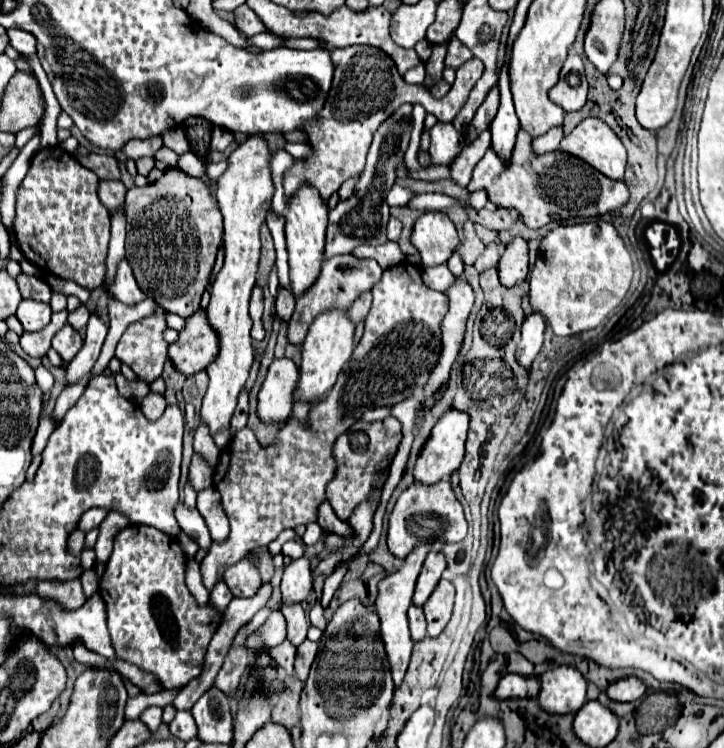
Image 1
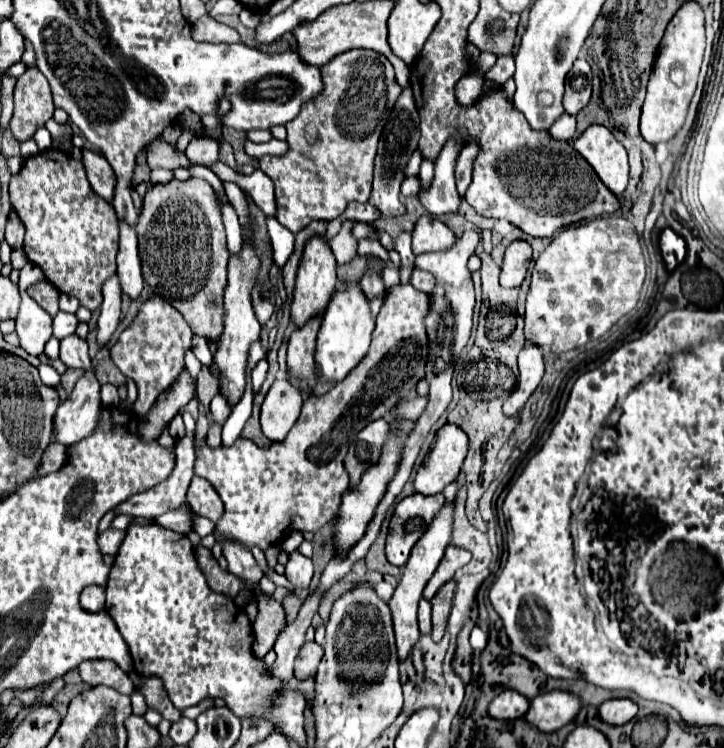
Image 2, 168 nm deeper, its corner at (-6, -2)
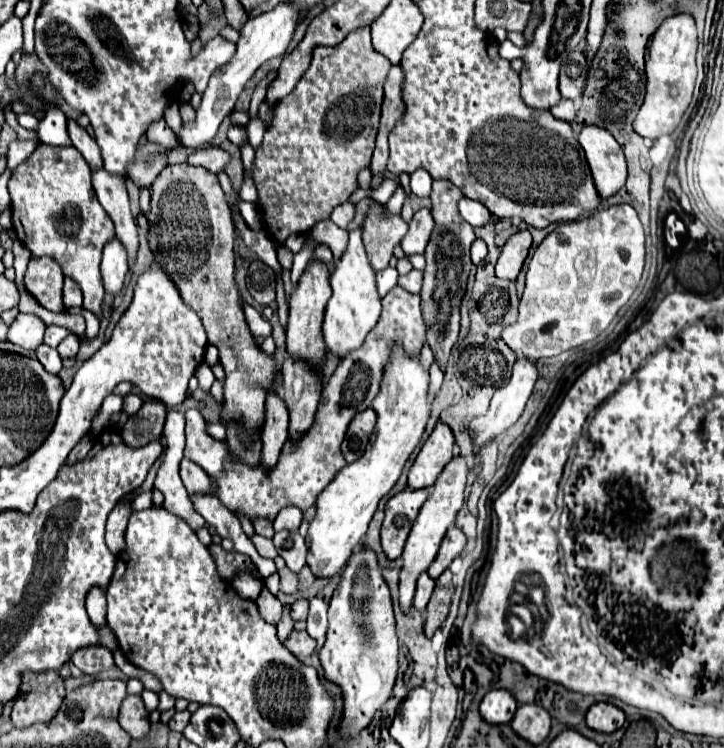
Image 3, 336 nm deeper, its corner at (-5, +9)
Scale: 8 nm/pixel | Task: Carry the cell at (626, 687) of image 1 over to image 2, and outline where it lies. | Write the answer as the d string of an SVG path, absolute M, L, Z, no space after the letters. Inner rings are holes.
M618 698L618 700L606 700L600 708L598 708L598 716L602 722L610 724L610 726L622 726L626 722L630 722L638 712L638 706L628 700L628 698Z

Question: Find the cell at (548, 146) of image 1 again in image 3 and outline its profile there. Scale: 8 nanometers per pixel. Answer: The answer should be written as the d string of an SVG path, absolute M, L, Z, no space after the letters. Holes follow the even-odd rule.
M561 99L555 107L551 107L551 113L553 113L553 117L557 117L561 121L573 121L573 117L575 117L575 105L569 99Z

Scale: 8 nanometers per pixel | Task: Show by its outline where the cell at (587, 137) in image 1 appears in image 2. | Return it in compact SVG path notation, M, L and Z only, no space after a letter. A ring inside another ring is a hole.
M600 124L590 126L574 142L574 148L586 158L612 194L620 196L624 192L628 184L628 156L608 128Z

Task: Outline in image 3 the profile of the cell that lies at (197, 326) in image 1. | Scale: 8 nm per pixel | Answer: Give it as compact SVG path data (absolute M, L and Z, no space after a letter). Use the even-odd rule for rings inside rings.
M157 399L145 401L143 407L127 419L125 427L121 427L123 441L131 447L139 447L153 439L159 439L165 417L167 417L167 405L163 401Z

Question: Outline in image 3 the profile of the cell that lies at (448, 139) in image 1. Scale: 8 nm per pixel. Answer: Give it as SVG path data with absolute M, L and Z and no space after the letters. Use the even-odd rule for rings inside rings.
M463 197L457 207L459 207L461 217L463 217L467 223L471 223L473 227L485 225L485 223L489 221L489 211L487 211L479 201L473 201L473 199Z

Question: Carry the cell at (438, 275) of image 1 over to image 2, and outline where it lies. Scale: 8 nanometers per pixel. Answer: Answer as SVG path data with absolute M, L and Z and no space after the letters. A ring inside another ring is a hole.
M414 270L412 276L410 276L410 284L420 290L420 292L430 292L434 288L434 276L430 276L430 272L424 272L424 270Z

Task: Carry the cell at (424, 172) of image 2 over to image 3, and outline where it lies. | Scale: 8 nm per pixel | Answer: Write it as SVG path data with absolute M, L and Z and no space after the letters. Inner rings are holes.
M423 167L411 173L411 183L409 183L409 187L411 187L411 193L415 193L417 197L429 197L429 193L431 193L431 183L433 183L433 177L431 177Z

